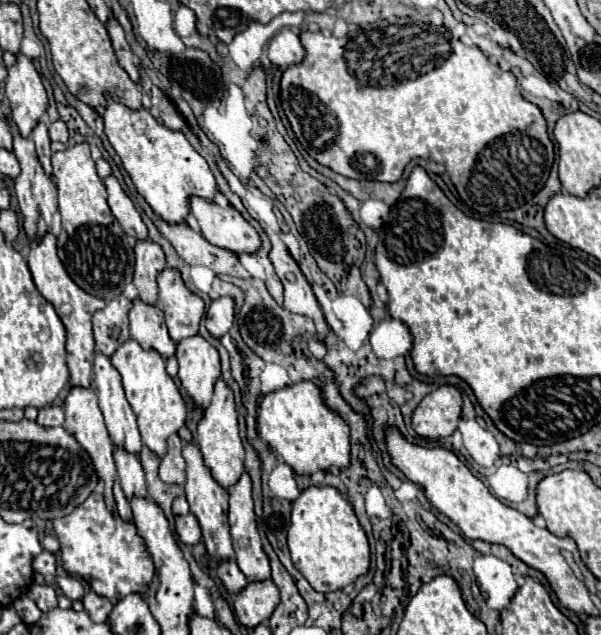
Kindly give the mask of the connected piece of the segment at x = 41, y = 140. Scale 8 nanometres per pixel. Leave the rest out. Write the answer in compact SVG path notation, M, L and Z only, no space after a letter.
M40 120L36 124L36 128L32 130L32 140L36 144L36 154L38 154L38 160L40 164L44 166L44 172L50 176L52 174L52 164L50 164L50 156L52 156L52 150L50 150L50 136L48 136L48 126L44 120Z

